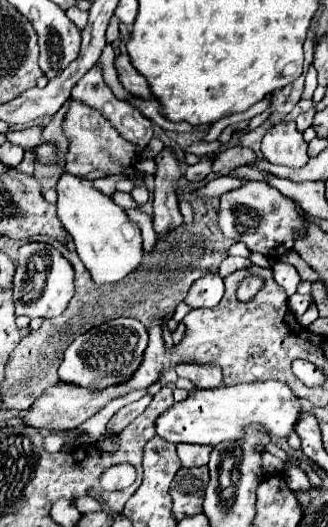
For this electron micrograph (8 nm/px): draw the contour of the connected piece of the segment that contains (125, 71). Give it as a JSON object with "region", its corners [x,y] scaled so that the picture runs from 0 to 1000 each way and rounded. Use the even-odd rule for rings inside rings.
{"region":[[[372,101],[354,108],[354,131],[360,131],[360,150],[366,157],[415,184],[427,188],[476,188],[463,176],[457,176],[457,161],[445,157],[445,150],[409,131],[409,123],[396,120],[396,108],[390,101]]]}

